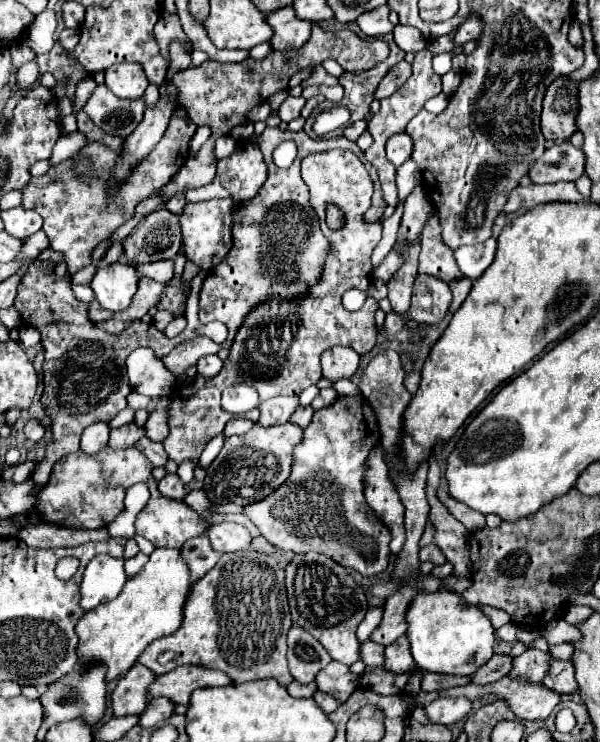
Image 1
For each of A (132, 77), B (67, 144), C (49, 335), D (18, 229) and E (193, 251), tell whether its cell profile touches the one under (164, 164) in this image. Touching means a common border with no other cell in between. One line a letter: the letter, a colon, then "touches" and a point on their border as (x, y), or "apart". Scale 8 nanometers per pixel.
A: apart
B: touches (62, 161)
C: touches (66, 266)
D: touches (35, 211)
E: apart

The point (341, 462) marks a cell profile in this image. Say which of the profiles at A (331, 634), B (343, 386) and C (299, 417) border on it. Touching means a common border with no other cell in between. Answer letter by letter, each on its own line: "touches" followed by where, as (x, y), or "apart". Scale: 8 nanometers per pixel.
A: touches (326, 555)
B: touches (348, 395)
C: touches (310, 420)

